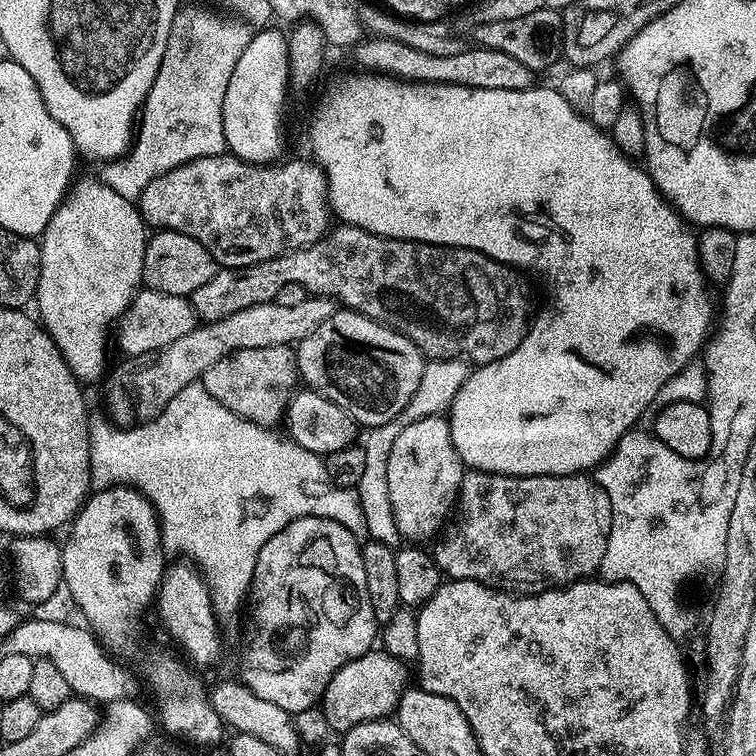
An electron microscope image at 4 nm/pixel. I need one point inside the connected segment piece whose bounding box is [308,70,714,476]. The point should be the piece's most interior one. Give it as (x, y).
(518, 175)

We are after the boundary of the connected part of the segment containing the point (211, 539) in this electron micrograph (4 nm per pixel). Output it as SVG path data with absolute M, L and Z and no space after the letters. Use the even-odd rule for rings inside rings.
M203 383L182 386L165 408L134 428L115 427L100 416L93 415L88 422L91 487L99 490L127 486L141 492L152 503L160 521L160 540L165 553L173 552L176 558L195 565L208 588L217 621L224 622L239 608L241 611L262 546L278 530L290 526L290 522L303 516L317 516L336 520L358 538L368 536L366 514L362 514L362 502L355 488L337 486L316 453L298 446L291 438L279 440L273 431L234 414L234 410L226 410L218 398L206 394Z

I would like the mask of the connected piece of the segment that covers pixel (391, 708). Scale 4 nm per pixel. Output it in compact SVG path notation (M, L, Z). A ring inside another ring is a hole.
M373 650L362 654L362 658L354 658L354 662L346 662L346 666L330 678L330 686L326 686L324 691L322 709L329 729L333 733L343 734L362 722L391 717L409 687L408 668L405 661L383 650Z

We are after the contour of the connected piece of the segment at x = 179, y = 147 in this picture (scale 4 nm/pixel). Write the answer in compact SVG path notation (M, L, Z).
M187 6L181 7L172 20L170 38L166 46L166 54L162 54L160 74L154 86L144 100L144 106L138 116L138 127L134 132L134 143L127 153L109 160L103 165L102 179L114 194L122 194L122 198L133 202L139 201L142 190L154 178L163 172L169 172L179 164L197 160L203 156L223 156L226 152L224 131L222 130L222 102L226 98L226 85L230 82L230 74L234 74L234 66L241 56L242 50L250 42L253 29L243 22L226 24L216 16L207 16L204 12L195 12Z

